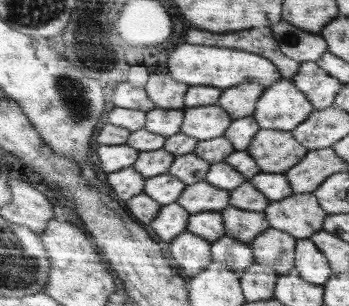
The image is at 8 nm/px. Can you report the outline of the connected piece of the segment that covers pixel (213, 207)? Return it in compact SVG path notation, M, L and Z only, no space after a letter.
M203 179L184 189L178 204L192 215L198 212L221 211L227 208L230 200L230 190L216 188Z

